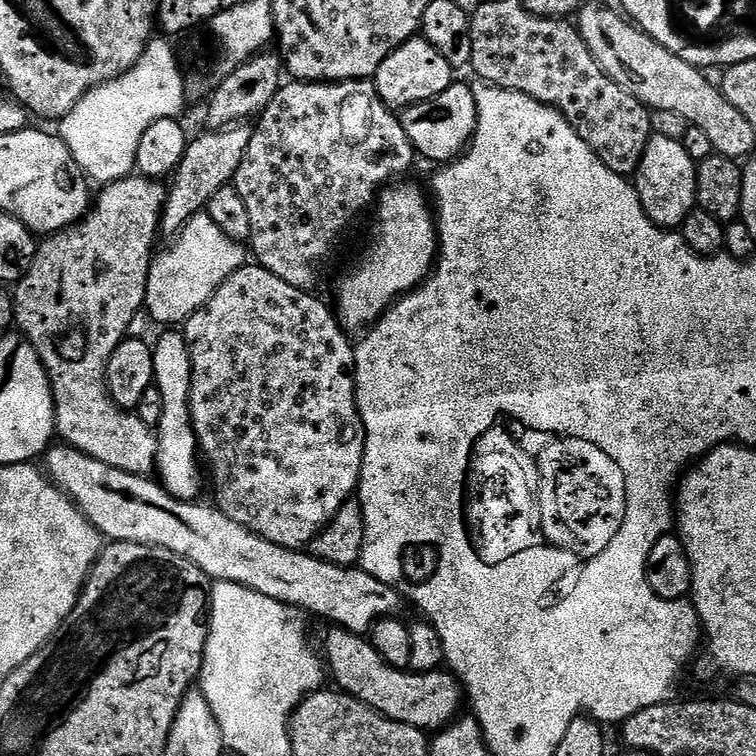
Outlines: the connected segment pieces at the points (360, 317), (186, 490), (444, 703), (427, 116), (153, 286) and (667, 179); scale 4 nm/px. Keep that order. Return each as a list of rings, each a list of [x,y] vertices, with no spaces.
[[[400,182],[381,191],[376,212],[376,245],[353,276],[340,284],[334,311],[345,329],[371,326],[400,299],[428,279],[438,259],[438,233],[430,200],[412,184]]]
[[[164,330],[157,338],[156,344],[152,348],[152,374],[154,377],[154,387],[162,394],[162,422],[156,433],[158,442],[158,454],[156,455],[156,472],[159,483],[164,485],[172,497],[176,500],[195,501],[200,492],[200,468],[196,465],[198,461],[198,445],[196,443],[196,431],[192,425],[192,415],[190,414],[190,386],[192,385],[192,367],[190,366],[190,354],[188,353],[188,343],[184,340],[183,331]]]
[[[339,626],[333,627],[331,631],[324,640],[322,656],[331,679],[332,676],[336,679],[335,687],[339,691],[361,700],[386,718],[414,726],[425,734],[435,734],[457,719],[456,711],[460,703],[465,703],[466,692],[455,672],[413,672],[395,668],[384,661],[378,650],[374,650],[371,639]]]
[[[453,82],[446,90],[442,90],[442,94],[438,94],[438,98],[430,98],[426,102],[403,109],[399,118],[417,157],[425,156],[428,160],[437,160],[437,165],[443,166],[467,149],[476,132],[478,106],[474,102],[472,84]]]
[[[202,211],[180,231],[171,241],[172,248],[157,255],[152,261],[152,269],[146,282],[144,308],[153,321],[160,326],[180,326],[190,319],[210,297],[212,297],[239,268],[244,267],[246,257],[243,249],[234,248],[230,238],[218,230],[207,211]]]
[[[655,134],[650,138],[634,177],[634,187],[646,214],[659,228],[679,229],[684,219],[697,207],[696,165],[697,161],[686,154],[683,142]]]

